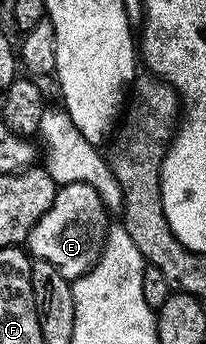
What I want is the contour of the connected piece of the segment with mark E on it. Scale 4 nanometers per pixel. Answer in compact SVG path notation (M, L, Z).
M70 183L68 186L60 186L56 189L49 212L45 212L45 216L33 224L25 243L26 249L32 259L53 264L53 268L57 268L57 272L61 272L61 276L68 280L79 278L91 271L103 249L103 218L103 204L89 184Z

